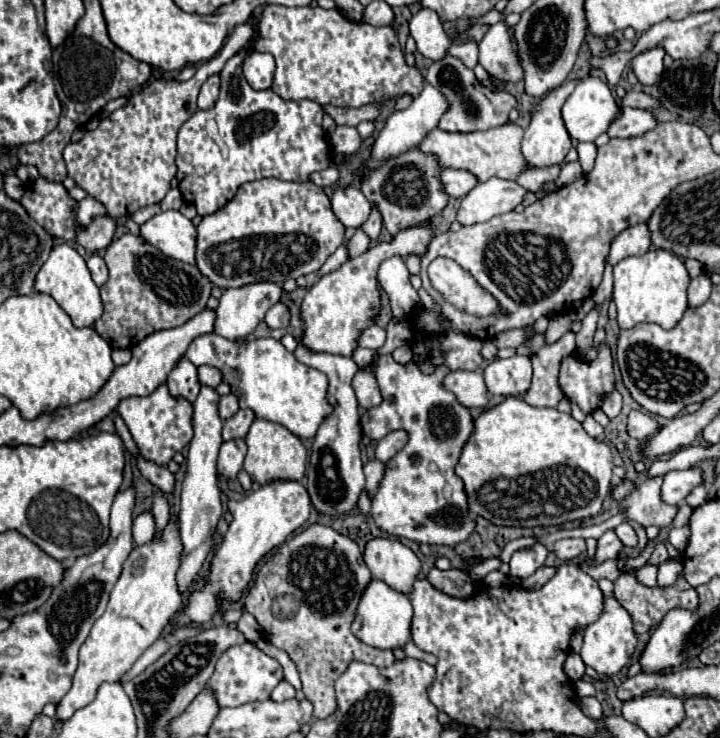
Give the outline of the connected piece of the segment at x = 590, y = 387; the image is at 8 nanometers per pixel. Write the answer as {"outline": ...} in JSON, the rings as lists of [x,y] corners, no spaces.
{"outline":[[[606,344],[598,346],[598,356],[586,362],[578,352],[562,358],[560,388],[566,398],[574,400],[588,416],[600,408],[602,398],[614,390],[614,366],[612,352]]]}

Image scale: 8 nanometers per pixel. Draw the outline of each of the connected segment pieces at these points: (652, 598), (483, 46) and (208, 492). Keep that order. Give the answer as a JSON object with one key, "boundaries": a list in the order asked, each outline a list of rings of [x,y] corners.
{"boundaries":[[[[636,570],[620,572],[618,580],[614,582],[614,596],[630,612],[630,616],[634,620],[634,632],[636,634],[644,634],[644,632],[650,632],[652,628],[656,628],[660,624],[660,620],[666,616],[666,612],[672,610],[672,608],[688,608],[690,610],[690,608],[698,606],[698,594],[684,580],[684,576],[678,576],[672,586],[666,586],[666,588],[660,588],[660,586],[648,588],[648,586],[644,586],[644,584],[638,582]]],[[[498,22],[488,28],[480,40],[480,58],[478,62],[502,84],[522,80],[522,68],[512,50],[510,34],[504,22]]],[[[202,386],[200,394],[194,402],[194,438],[190,442],[190,450],[186,456],[186,474],[182,482],[182,508],[180,508],[180,540],[182,540],[182,556],[180,556],[180,568],[176,574],[178,592],[184,594],[192,582],[196,580],[204,560],[210,554],[212,548],[212,536],[216,530],[216,524],[222,516],[222,502],[220,502],[220,490],[218,490],[218,472],[216,472],[216,458],[218,448],[222,444],[222,418],[218,414],[218,402],[220,394],[210,388]]]]}

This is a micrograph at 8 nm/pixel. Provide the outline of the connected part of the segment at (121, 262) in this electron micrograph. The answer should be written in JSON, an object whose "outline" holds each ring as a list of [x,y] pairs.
{"outline":[[[122,234],[116,238],[104,250],[104,260],[110,278],[100,288],[104,314],[96,320],[94,328],[112,348],[132,348],[148,334],[182,326],[206,308],[212,290],[210,280],[206,280],[192,264],[168,258],[140,236]]]}

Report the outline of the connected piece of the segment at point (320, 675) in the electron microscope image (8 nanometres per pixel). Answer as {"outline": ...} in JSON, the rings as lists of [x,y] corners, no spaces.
{"outline":[[[312,524],[312,526],[304,528],[300,534],[294,534],[292,538],[288,538],[260,566],[254,582],[246,590],[244,608],[260,624],[264,638],[272,646],[284,650],[296,664],[304,694],[314,704],[314,712],[312,712],[314,718],[326,718],[336,710],[334,682],[352,660],[362,660],[366,664],[374,664],[374,666],[392,664],[394,656],[390,650],[378,650],[378,648],[366,646],[350,632],[350,624],[354,622],[358,602],[360,602],[366,586],[370,584],[370,580],[372,580],[372,574],[370,574],[368,566],[364,564],[362,550],[358,548],[358,544],[354,540],[338,534],[330,526]]]}

